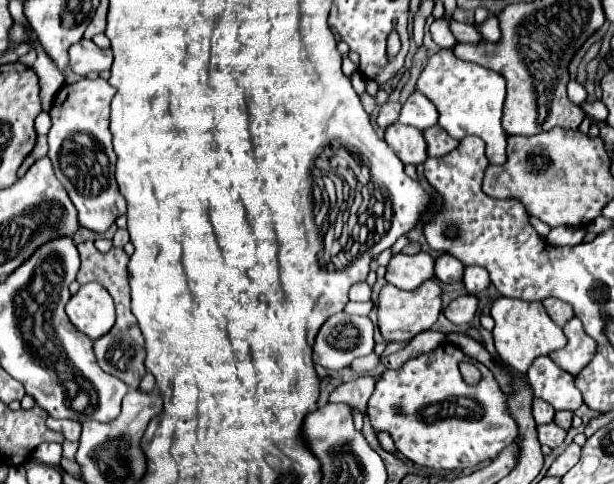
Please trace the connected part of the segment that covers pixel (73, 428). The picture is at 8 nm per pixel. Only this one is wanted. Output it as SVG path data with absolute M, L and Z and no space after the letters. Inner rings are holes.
M48 418L46 426L50 430L60 430L64 434L64 438L70 440L70 442L80 440L80 424L74 422L74 420L54 420L54 418Z

